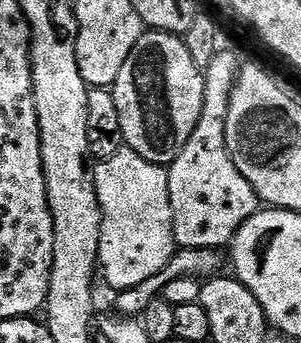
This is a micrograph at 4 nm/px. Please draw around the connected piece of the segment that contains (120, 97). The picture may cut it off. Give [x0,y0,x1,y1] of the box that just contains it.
[112,31,204,166]

